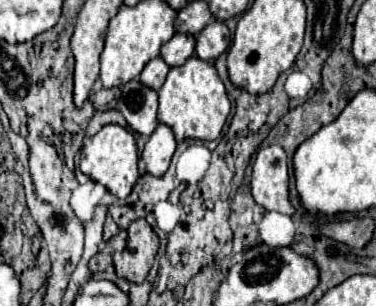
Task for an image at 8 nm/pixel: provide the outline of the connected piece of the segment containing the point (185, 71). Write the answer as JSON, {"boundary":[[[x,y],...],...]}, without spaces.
{"boundary":[[[198,56],[188,58],[182,66],[170,68],[158,96],[160,96],[158,122],[168,124],[174,130],[178,142],[182,142],[184,138],[216,140],[230,114],[230,100],[226,96],[226,88],[214,64],[200,60]]]}

